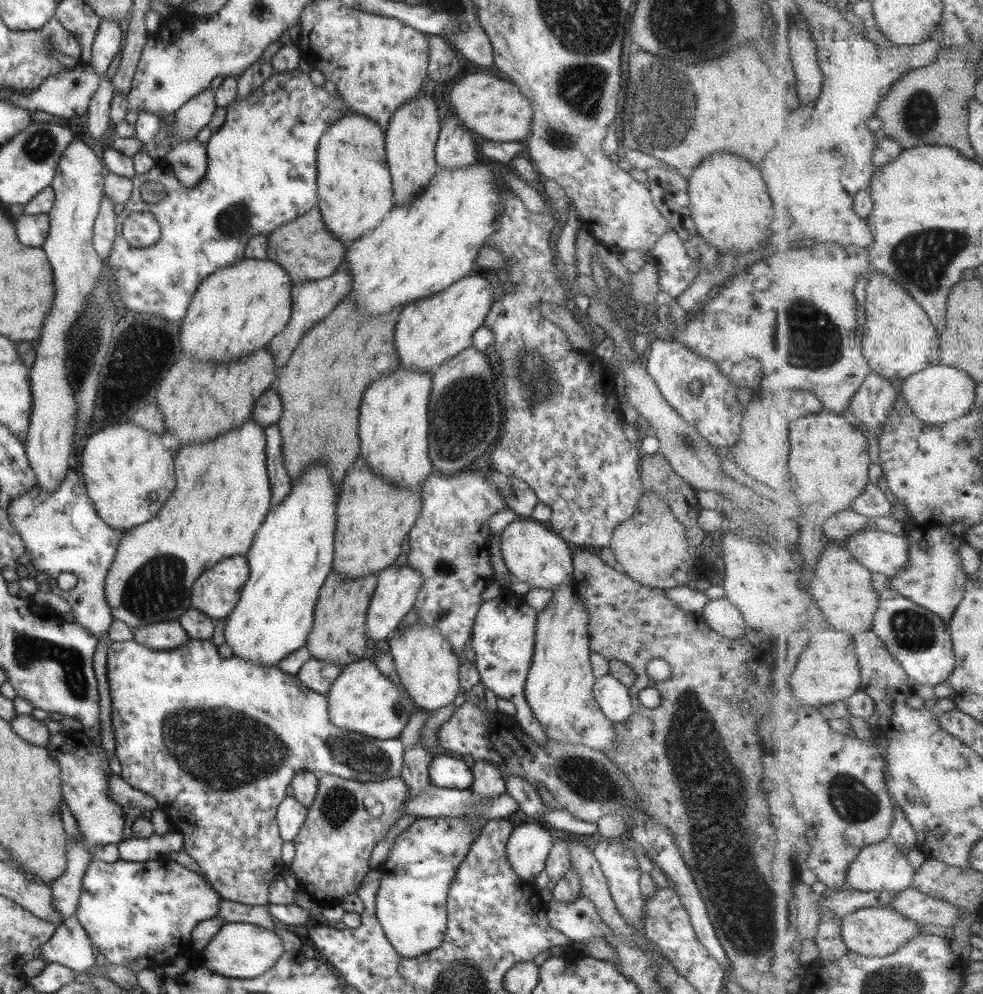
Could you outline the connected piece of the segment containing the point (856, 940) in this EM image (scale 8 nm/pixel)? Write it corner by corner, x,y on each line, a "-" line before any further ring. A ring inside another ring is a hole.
889,906
857,909
843,918
841,924
842,935
849,950
868,957
886,957
895,954
920,933
918,922

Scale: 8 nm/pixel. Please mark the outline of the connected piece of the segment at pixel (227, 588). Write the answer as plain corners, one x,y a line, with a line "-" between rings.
233,555
216,562
195,579
191,608
214,620
226,619
240,597
248,574
244,556

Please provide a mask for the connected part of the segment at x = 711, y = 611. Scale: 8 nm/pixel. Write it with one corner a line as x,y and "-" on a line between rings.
724,596
708,599
700,616
713,632
731,640
741,638
748,630
736,606

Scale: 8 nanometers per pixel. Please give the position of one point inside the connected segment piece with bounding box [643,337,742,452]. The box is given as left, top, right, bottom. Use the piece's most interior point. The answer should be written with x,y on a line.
715,413

